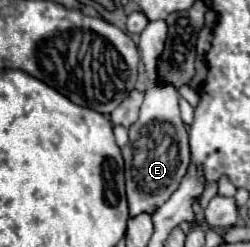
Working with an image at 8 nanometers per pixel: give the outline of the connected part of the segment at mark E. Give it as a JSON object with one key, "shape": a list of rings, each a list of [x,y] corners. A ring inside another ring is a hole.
{"shape":[[[150,21],[148,27],[140,33],[140,55],[148,73],[148,89],[144,91],[144,103],[140,107],[138,127],[130,127],[130,139],[122,147],[124,163],[126,163],[126,197],[130,207],[130,217],[148,211],[154,215],[160,209],[160,203],[166,203],[180,185],[180,179],[188,173],[190,167],[190,145],[188,131],[180,119],[178,111],[178,91],[176,87],[160,87],[156,83],[156,59],[160,59],[160,51],[164,51],[166,41],[166,23]]]}

